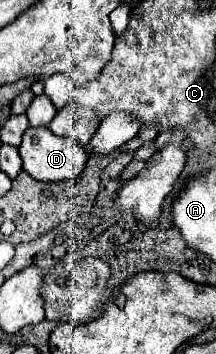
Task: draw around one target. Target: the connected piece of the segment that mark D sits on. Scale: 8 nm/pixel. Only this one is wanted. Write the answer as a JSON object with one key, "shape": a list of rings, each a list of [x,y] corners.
{"shape":[[[38,126],[38,128],[28,128],[24,134],[24,140],[18,148],[22,162],[24,162],[24,170],[34,176],[36,180],[44,180],[44,182],[62,182],[62,180],[74,180],[82,174],[86,162],[88,162],[88,152],[74,144],[70,138],[66,136],[56,136],[48,126]]]}

